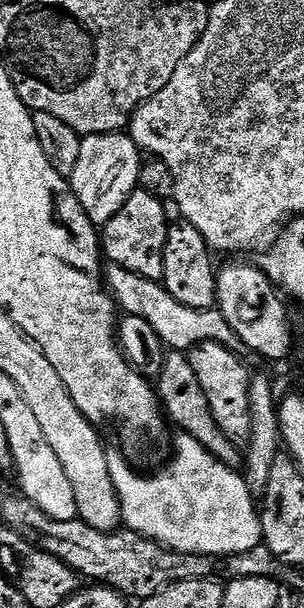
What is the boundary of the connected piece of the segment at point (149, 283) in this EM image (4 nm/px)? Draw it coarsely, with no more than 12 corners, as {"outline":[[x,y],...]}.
{"outline":[[104,268],[125,315],[143,317],[166,348],[242,346],[219,309],[191,309],[158,280]]}

